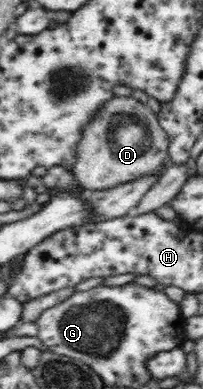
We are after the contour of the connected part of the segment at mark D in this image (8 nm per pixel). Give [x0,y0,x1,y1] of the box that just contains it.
[71,94,170,190]

